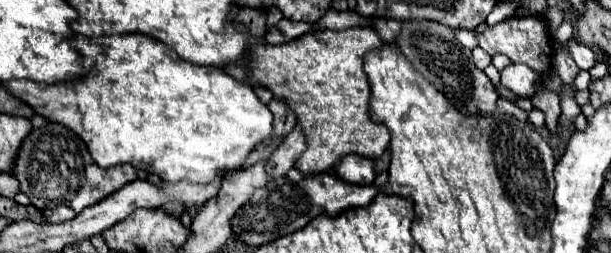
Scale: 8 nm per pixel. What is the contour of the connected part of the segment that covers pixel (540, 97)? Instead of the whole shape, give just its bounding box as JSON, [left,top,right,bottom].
[531,88,561,136]

